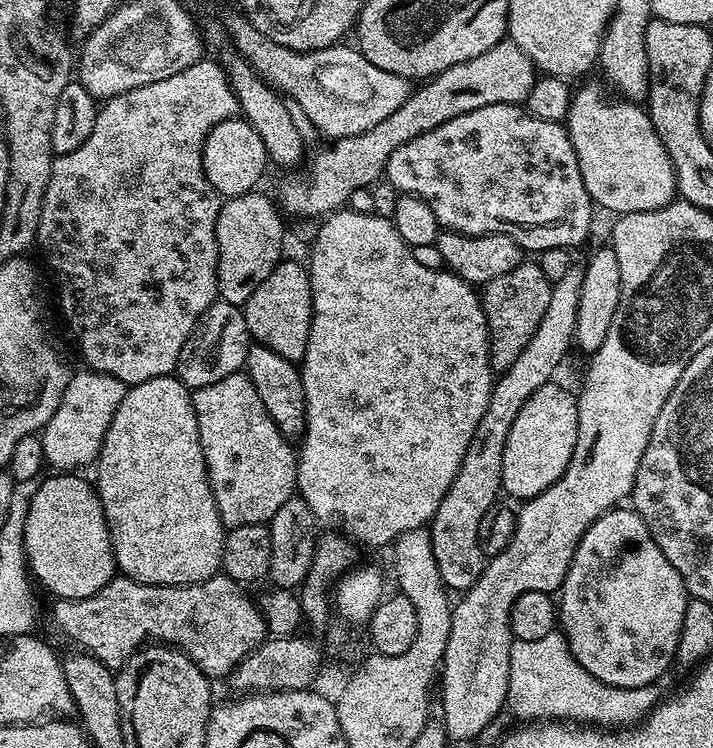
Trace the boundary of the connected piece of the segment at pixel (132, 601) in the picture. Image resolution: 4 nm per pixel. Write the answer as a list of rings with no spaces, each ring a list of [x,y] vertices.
[[[123,574],[117,575],[102,590],[81,600],[57,599],[52,608],[56,628],[68,640],[76,643],[79,651],[87,652],[113,670],[120,669],[136,651],[149,642],[179,648],[203,670],[209,678],[227,677],[266,639],[264,616],[255,599],[247,596],[245,589],[228,576],[217,574],[201,584],[143,584]]]

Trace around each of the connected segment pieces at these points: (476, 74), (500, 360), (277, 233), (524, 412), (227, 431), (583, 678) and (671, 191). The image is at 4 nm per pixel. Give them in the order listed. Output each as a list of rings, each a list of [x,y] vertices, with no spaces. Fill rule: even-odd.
[[[507,38],[499,40],[494,46],[490,46],[490,50],[486,50],[486,54],[478,54],[478,58],[470,58],[458,66],[450,66],[450,70],[440,72],[427,82],[421,83],[410,94],[410,98],[406,98],[406,102],[402,102],[402,106],[398,106],[398,110],[394,110],[394,114],[390,114],[390,118],[382,118],[382,122],[378,122],[378,126],[374,126],[362,134],[333,139],[329,143],[332,144],[329,148],[322,149],[313,158],[312,172],[306,173],[304,180],[300,176],[285,178],[283,211],[289,217],[292,215],[300,216],[298,218],[317,218],[316,216],[324,218],[343,209],[348,203],[350,194],[354,194],[354,190],[375,185],[384,176],[384,163],[390,158],[390,154],[394,154],[394,150],[398,150],[398,146],[410,142],[415,136],[429,132],[434,126],[440,126],[442,122],[446,122],[458,114],[466,114],[470,110],[478,110],[482,106],[523,105],[527,101],[530,90],[534,90],[537,79],[538,69],[530,57],[512,40]]]
[[[521,262],[514,270],[510,270],[510,274],[502,274],[502,278],[494,278],[494,282],[483,285],[482,303],[490,333],[493,369],[509,368],[514,358],[522,354],[526,342],[534,338],[534,330],[538,330],[546,314],[552,285],[553,281],[548,280],[546,274],[542,274],[540,265],[536,262]]]
[[[260,190],[231,197],[221,203],[216,223],[216,295],[227,304],[244,305],[250,294],[254,294],[256,287],[266,278],[270,278],[272,271],[280,265],[285,255],[285,217],[277,205],[276,208],[272,205],[271,198],[263,196]]]
[[[553,382],[542,386],[542,390],[534,390],[526,406],[518,410],[518,418],[514,418],[514,426],[510,426],[502,454],[500,482],[505,493],[517,496],[517,501],[523,502],[531,496],[542,494],[542,490],[562,478],[578,438],[576,401],[577,397],[573,393],[571,396],[559,382]]]
[[[238,371],[192,392],[192,405],[198,418],[200,445],[204,451],[204,464],[208,468],[208,481],[218,506],[220,521],[225,529],[251,524],[268,524],[278,514],[282,502],[293,499],[296,492],[296,458],[297,453],[290,445],[289,437],[278,430],[278,426],[266,414],[254,382],[243,372]]]
[[[559,631],[537,638],[535,642],[522,642],[513,639],[510,650],[510,686],[506,712],[517,716],[520,722],[540,722],[547,718],[552,722],[575,722],[581,726],[603,726],[608,730],[620,730],[625,726],[636,726],[656,707],[662,693],[659,687],[647,684],[637,688],[619,688],[606,682],[598,682],[572,656],[568,643]]]
[[[584,84],[572,94],[566,127],[568,137],[578,158],[578,170],[582,170],[582,182],[590,194],[593,205],[612,208],[617,214],[658,210],[677,199],[676,171],[662,146],[662,138],[652,125],[652,119],[639,103],[623,98],[604,100],[604,92],[596,84]]]

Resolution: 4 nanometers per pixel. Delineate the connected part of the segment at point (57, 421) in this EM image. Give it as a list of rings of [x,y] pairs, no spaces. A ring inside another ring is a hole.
[[[89,368],[82,369],[82,372],[76,371],[69,377],[66,390],[63,392],[62,402],[58,410],[50,418],[50,422],[41,429],[40,437],[43,442],[43,454],[45,463],[49,467],[56,467],[60,472],[74,472],[80,470],[80,467],[91,465],[98,457],[101,443],[104,440],[105,432],[113,421],[114,413],[121,405],[122,398],[125,397],[128,386],[120,379],[112,375],[102,374]]]

